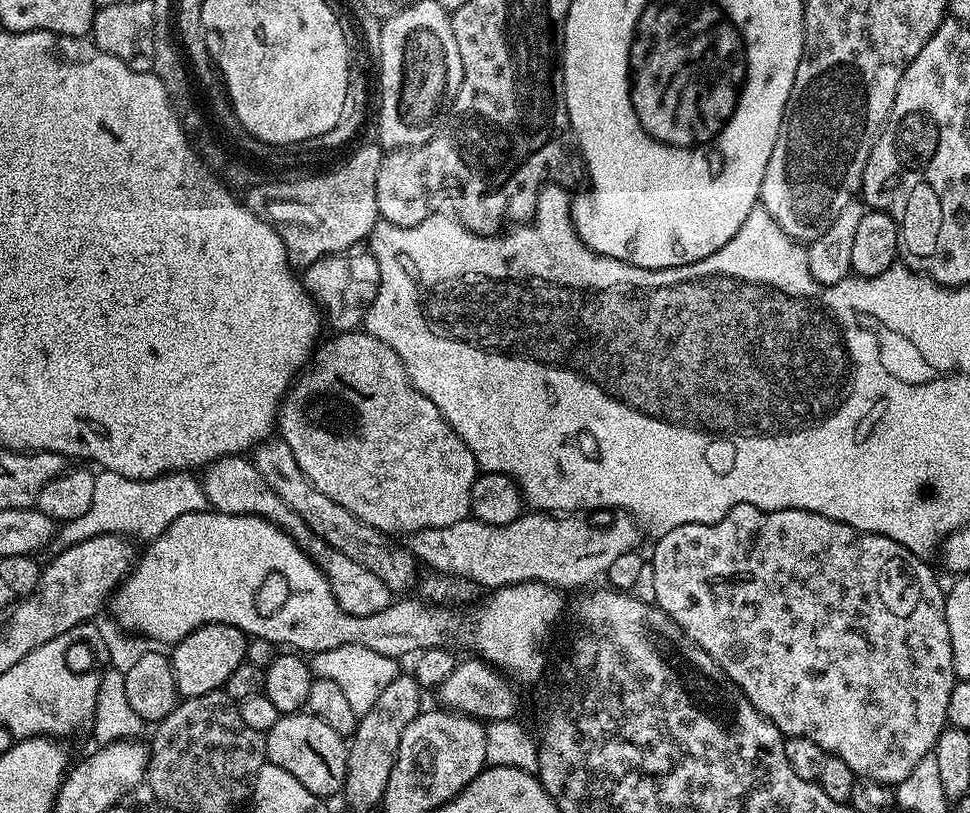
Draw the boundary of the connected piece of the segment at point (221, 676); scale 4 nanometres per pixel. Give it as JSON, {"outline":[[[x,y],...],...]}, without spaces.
{"outline":[[[203,624],[201,628],[179,640],[170,652],[177,693],[187,698],[223,689],[230,674],[234,674],[234,670],[245,663],[248,642],[246,633],[229,624]]]}

